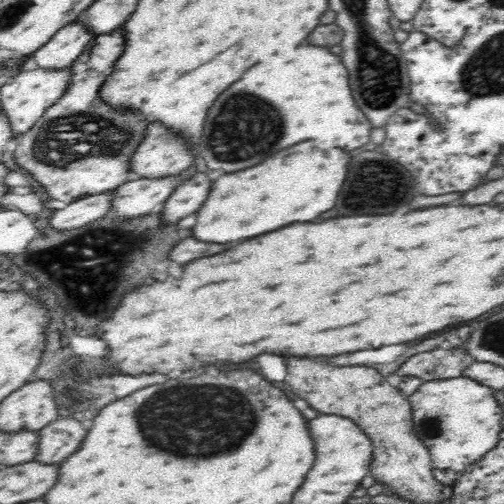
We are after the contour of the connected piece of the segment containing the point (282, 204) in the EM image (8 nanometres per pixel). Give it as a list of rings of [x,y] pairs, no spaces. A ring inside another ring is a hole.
[[[302,142],[300,146],[292,146],[292,150],[282,150],[274,156],[276,158],[268,158],[258,166],[240,170],[236,174],[226,174],[214,182],[210,198],[198,212],[198,224],[194,226],[196,238],[206,242],[234,242],[240,238],[254,238],[280,230],[292,222],[310,222],[336,206],[338,194],[350,173],[350,152],[332,148],[326,142]]]

